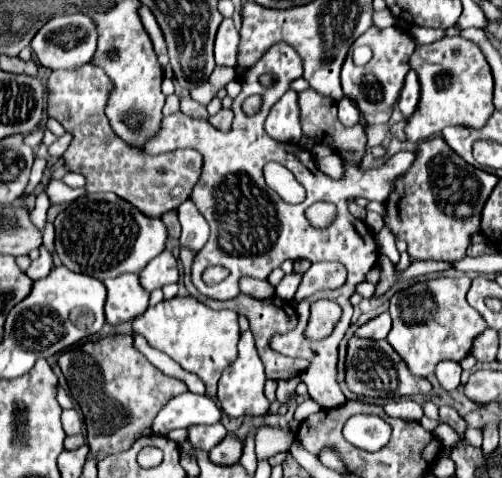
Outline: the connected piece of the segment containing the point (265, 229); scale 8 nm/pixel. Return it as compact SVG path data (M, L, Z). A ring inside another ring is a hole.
M275 44L275 48L271 48L271 52L267 52L267 56L263 56L263 60L259 60L257 66L251 66L247 72L243 72L241 76L243 90L231 105L234 119L228 133L219 132L207 120L189 118L183 112L175 112L163 118L159 132L145 142L145 150L151 154L161 154L161 152L169 152L175 148L195 148L205 158L201 178L197 180L189 196L193 204L197 206L197 210L205 216L207 224L211 226L211 236L207 244L197 252L193 266L191 266L191 280L201 294L215 298L215 300L231 300L239 294L237 282L241 276L267 280L267 276L275 268L279 268L285 260L309 260L309 262L329 260L329 262L341 262L349 270L347 282L341 288L321 290L309 296L307 300L301 300L295 308L299 316L297 328L287 334L276 334L271 340L271 346L277 352L285 356L293 356L293 358L305 358L309 362L309 368L303 372L303 382L309 388L309 396L323 408L337 408L345 404L345 396L337 386L337 346L351 324L353 308L349 304L349 296L355 292L355 284L365 280L365 274L373 268L377 260L377 242L373 234L367 232L367 228L365 228L365 240L363 240L363 232L357 226L353 226L353 216L347 210L347 200L351 196L369 196L369 200L377 200L377 202L387 200L395 176L401 176L403 172L407 172L407 168L411 168L411 164L417 158L417 152L401 150L385 158L379 164L379 168L369 168L369 170L361 168L359 164L343 162L345 172L339 180L319 172L319 168L313 166L313 158L309 152L305 152L297 144L289 144L289 142L281 144L273 140L263 128L271 106L289 90L289 84L302 75L303 66L301 66L297 52L289 44ZM261 74L273 74L277 78L273 88L261 88L261 82L259 82ZM251 94L261 94L263 106L255 116L247 118L241 110L241 104L243 104L243 98ZM271 160L287 166L297 178L297 182L301 182L301 186L307 190L307 198L301 204L287 204L281 196L277 196L275 190L271 190L263 182L263 166ZM315 202L339 204L337 216L327 228L311 226L305 216L305 210ZM257 204L259 204L259 210L257 210ZM211 264L221 264L231 274L217 286L207 288L207 284L201 280L201 274ZM319 299L335 300L341 306L343 314L327 338L309 340L305 337L309 306L311 302Z

